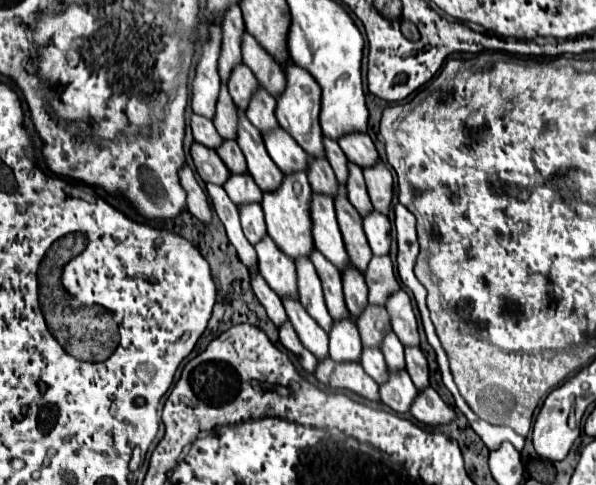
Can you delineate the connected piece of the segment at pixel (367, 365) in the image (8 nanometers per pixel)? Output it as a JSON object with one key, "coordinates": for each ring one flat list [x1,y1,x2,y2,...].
{"coordinates":[[363,348,361,366,375,382,383,382,383,370,387,368,387,364,385,364,379,348]]}

